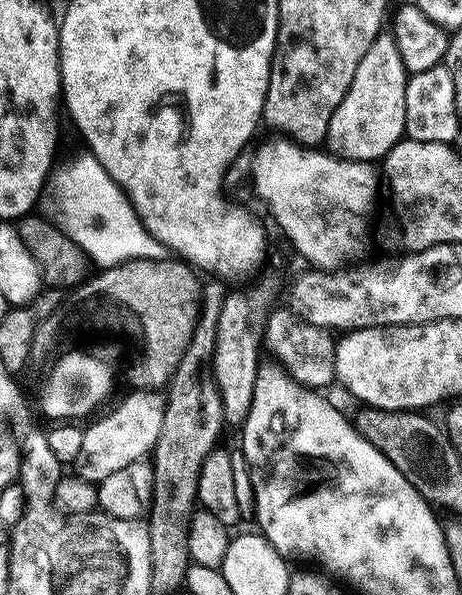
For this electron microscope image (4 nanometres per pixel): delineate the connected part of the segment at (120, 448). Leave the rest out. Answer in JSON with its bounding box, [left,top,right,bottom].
[74,389,164,483]

